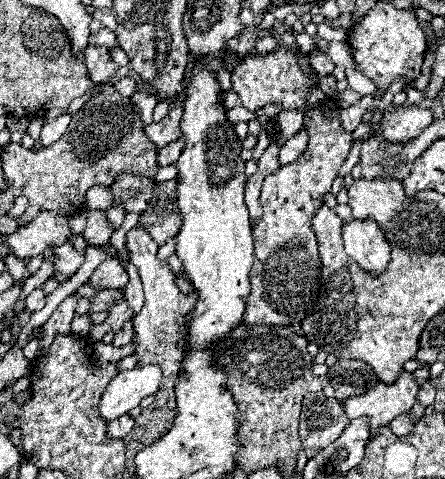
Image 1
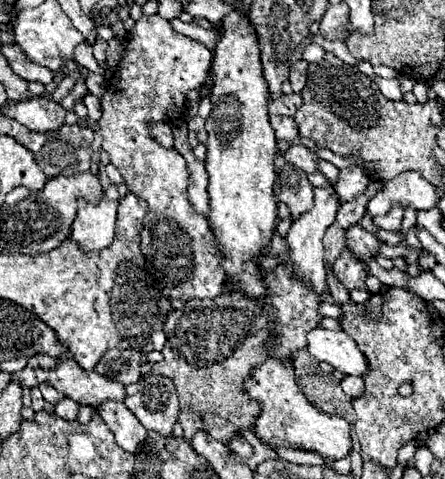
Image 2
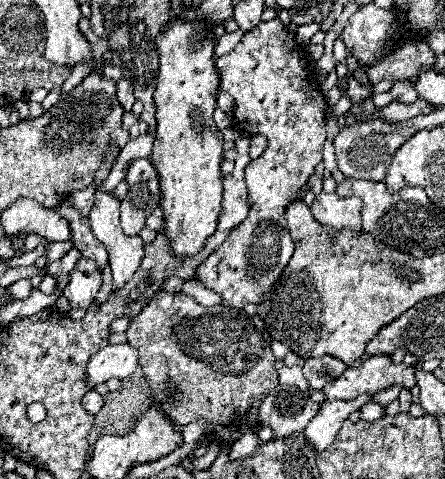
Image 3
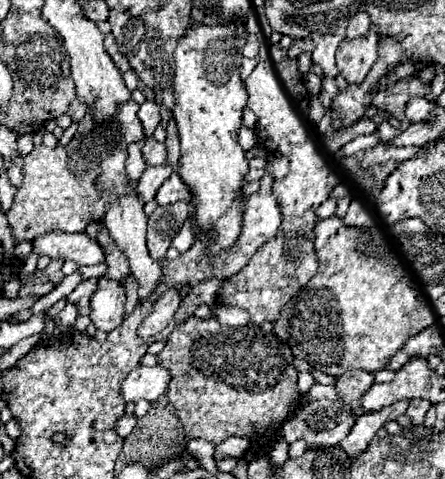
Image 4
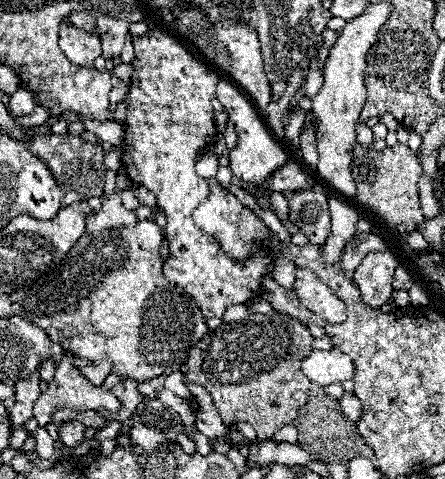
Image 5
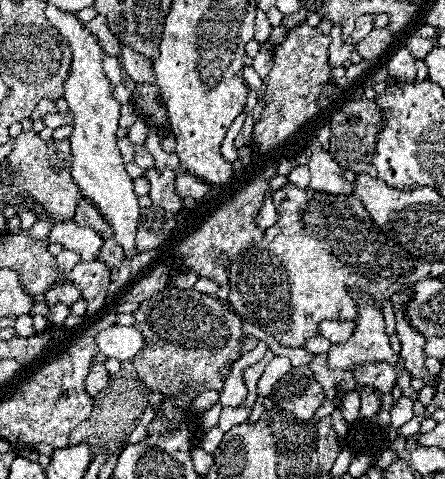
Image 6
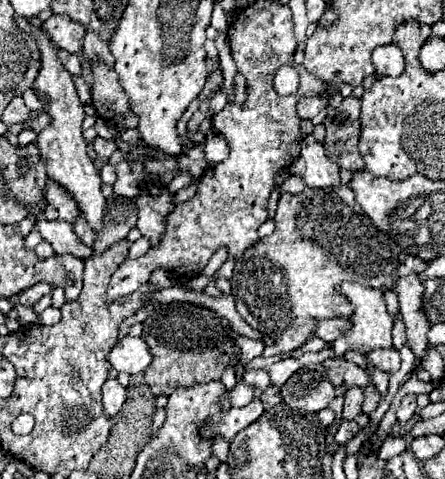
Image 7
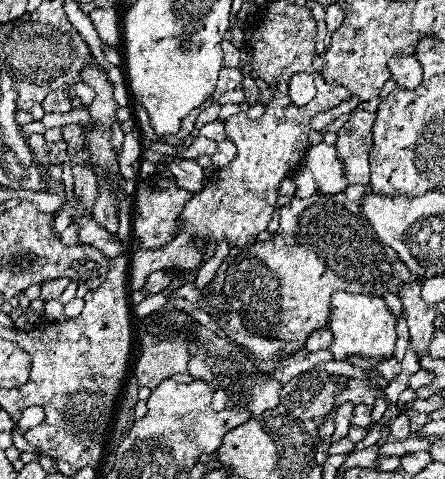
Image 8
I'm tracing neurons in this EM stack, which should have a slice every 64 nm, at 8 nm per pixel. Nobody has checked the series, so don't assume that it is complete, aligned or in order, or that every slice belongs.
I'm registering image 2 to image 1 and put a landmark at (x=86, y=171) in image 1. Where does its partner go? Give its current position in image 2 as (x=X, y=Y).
(x=363, y=132)

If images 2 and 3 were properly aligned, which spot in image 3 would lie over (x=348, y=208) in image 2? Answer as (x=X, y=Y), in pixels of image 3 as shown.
(x=83, y=227)

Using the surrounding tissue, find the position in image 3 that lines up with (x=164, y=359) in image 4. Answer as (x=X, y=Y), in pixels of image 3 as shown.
(x=138, y=336)

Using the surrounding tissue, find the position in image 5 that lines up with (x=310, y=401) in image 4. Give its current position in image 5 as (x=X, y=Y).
(x=173, y=403)

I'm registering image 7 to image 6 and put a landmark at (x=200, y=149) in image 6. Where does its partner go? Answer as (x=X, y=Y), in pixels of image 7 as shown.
(x=160, y=130)

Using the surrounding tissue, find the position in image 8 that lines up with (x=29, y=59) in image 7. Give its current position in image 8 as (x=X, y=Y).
(x=70, y=51)

